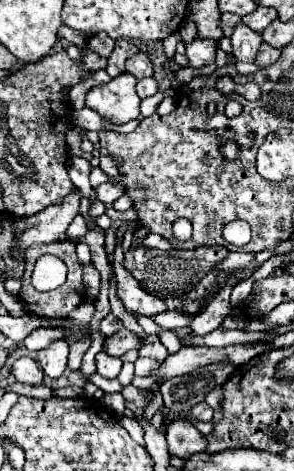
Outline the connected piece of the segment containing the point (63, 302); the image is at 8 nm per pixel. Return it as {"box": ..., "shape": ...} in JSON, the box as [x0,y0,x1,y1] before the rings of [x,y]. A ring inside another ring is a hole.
{"box":[18,241,84,319],"shape":[[[54,241],[54,243],[48,243],[48,245],[34,245],[32,249],[28,249],[28,253],[26,253],[26,271],[24,271],[24,277],[22,277],[22,289],[20,289],[18,297],[26,305],[26,311],[28,313],[34,313],[34,315],[40,315],[40,317],[50,317],[50,319],[64,319],[64,317],[68,317],[70,311],[74,311],[84,301],[82,265],[76,259],[74,245],[70,241]],[[44,253],[52,253],[52,255],[60,257],[66,263],[66,267],[68,267],[68,279],[66,279],[66,283],[62,287],[54,289],[54,291],[48,291],[48,293],[40,293],[40,291],[36,291],[30,285],[30,263],[34,263]]]}

